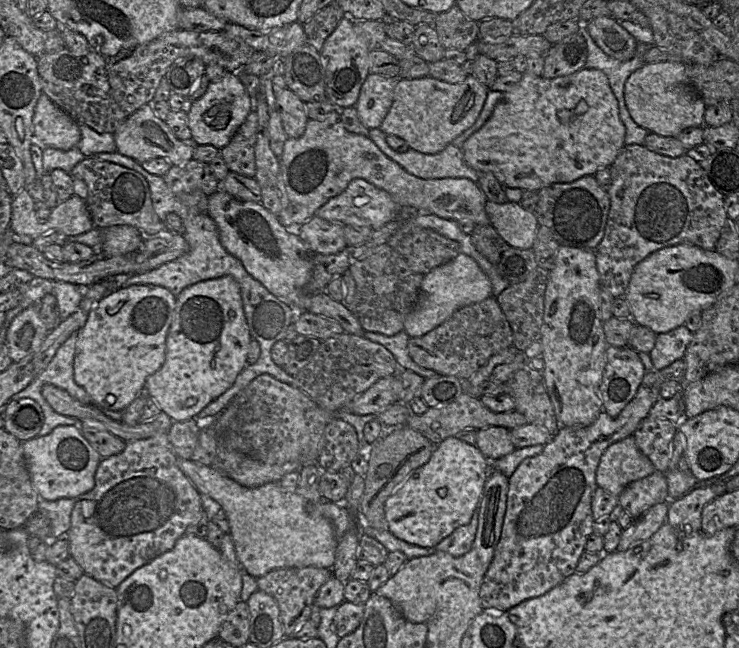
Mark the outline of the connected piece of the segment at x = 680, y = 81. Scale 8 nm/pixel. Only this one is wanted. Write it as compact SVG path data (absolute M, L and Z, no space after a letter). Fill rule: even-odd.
M672 61L644 63L628 77L624 87L625 103L632 119L639 126L651 133L665 137L677 137L686 128L705 126L704 112L706 106L690 83L687 65L695 64Z

